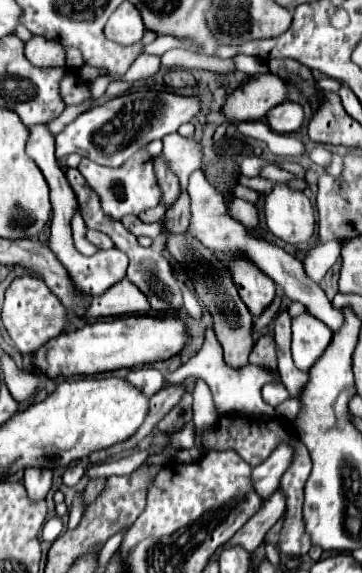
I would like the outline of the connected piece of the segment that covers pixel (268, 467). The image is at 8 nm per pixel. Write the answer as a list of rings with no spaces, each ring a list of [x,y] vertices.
[[[281,443],[265,463],[261,463],[253,469],[253,473],[251,473],[253,487],[255,487],[255,491],[259,491],[259,497],[263,501],[267,501],[277,491],[279,479],[281,479],[283,471],[289,467],[291,459],[293,459],[293,449],[287,443]]]

